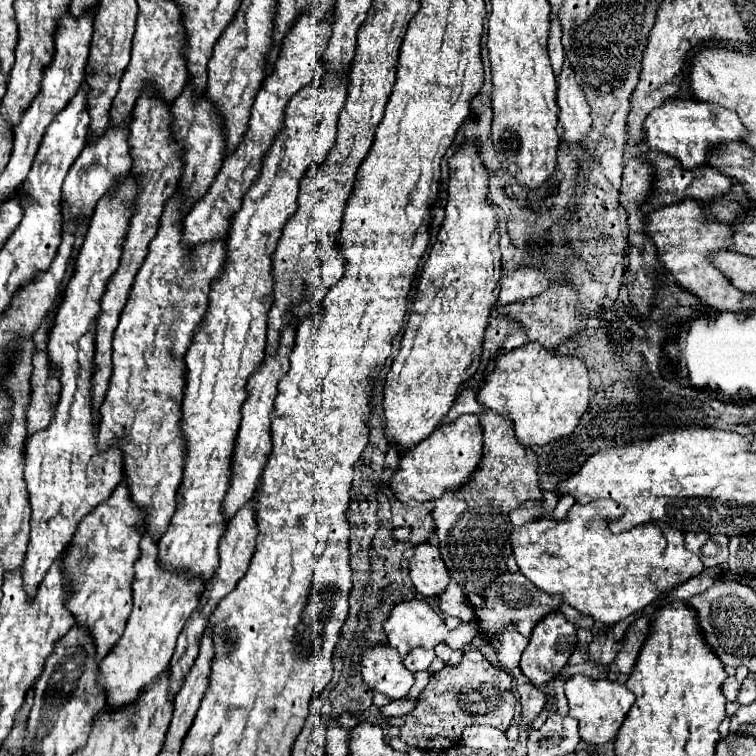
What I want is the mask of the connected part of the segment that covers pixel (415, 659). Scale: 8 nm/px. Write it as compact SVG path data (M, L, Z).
M413 648L413 652L409 652L409 656L403 658L403 664L411 672L421 672L421 670L427 670L429 668L429 664L433 662L433 658L435 658L435 652L433 650Z

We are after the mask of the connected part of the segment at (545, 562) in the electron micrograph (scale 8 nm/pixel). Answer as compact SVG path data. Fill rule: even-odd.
M595 500L589 504L575 504L563 520L535 520L511 532L511 546L519 572L527 576L537 588L547 594L561 594L563 602L591 616L595 622L615 624L627 616L643 610L647 604L659 600L665 592L681 586L685 580L697 576L703 570L701 560L685 548L685 538L679 530L673 530L661 522L639 524L623 534L613 534L607 528L607 518L617 518L619 510L613 500Z

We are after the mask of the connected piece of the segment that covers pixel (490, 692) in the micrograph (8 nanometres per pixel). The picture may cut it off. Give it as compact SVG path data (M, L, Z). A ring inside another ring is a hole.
M467 650L461 664L445 666L441 672L429 678L429 684L419 694L417 704L409 714L389 718L387 722L389 726L397 726L401 730L399 738L409 746L421 750L447 750L457 746L465 726L495 726L495 720L499 720L501 702L515 702L513 676L507 670L489 664L479 650Z

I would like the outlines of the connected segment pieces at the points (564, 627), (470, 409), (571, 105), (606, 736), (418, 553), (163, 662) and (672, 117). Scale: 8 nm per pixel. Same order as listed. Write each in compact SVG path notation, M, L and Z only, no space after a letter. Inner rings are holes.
M551 612L543 620L539 620L537 626L533 628L529 646L525 648L525 652L521 656L521 670L531 680L533 686L543 686L543 684L551 682L551 678L557 672L563 670L563 666L567 664L567 660L575 648L577 648L577 628L565 618L563 612Z
M463 388L463 390L459 392L457 400L453 402L453 406L451 406L447 418L449 418L449 420L455 420L455 418L461 416L461 414L481 414L483 410L485 410L485 408L477 402L475 392L473 392L471 388Z
M565 64L559 78L557 104L559 104L559 124L563 138L567 142L579 142L591 130L589 106L585 102L585 92L575 80L575 72Z
M575 674L565 682L565 696L569 704L569 716L579 722L579 736L587 744L605 744L613 740L635 702L635 694L617 680L593 680L583 674Z
M429 542L419 544L413 550L415 554L409 560L409 576L413 580L413 586L425 598L441 596L451 580L449 570L441 560L441 552Z
M145 534L141 538L141 556L133 576L133 612L129 614L119 644L99 664L107 706L121 708L137 702L139 696L167 670L177 636L189 614L199 606L199 592L201 584L197 580L187 580L177 572L165 572L165 568L161 570L157 564L157 544Z
M679 98L667 100L665 104L653 108L643 122L643 142L653 150L661 150L677 158L689 170L705 164L709 148L713 144L725 140L741 140L745 132L747 130L743 128L735 112L707 102L679 100Z

